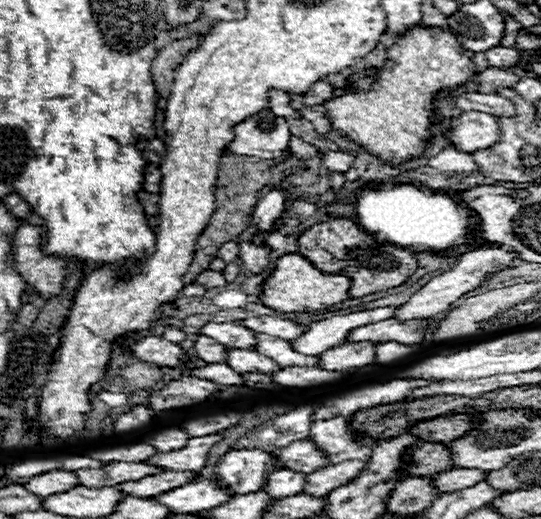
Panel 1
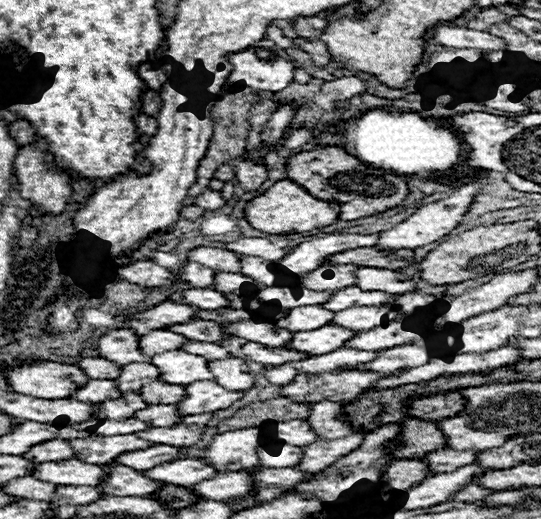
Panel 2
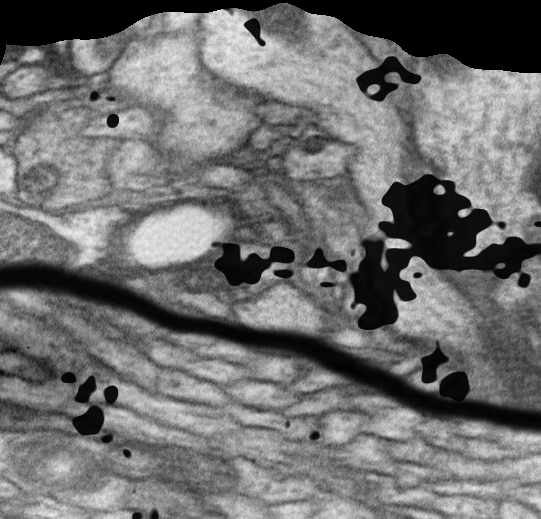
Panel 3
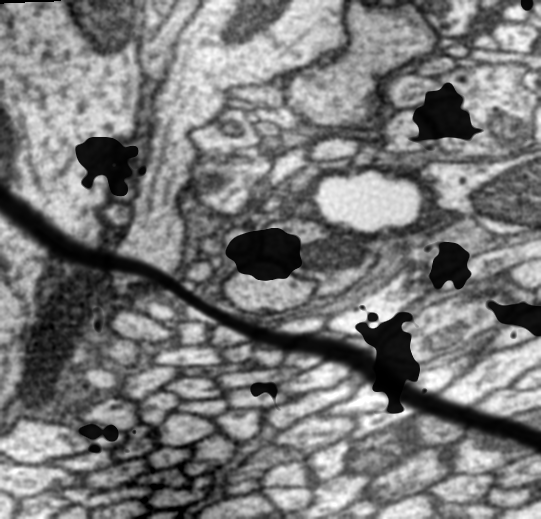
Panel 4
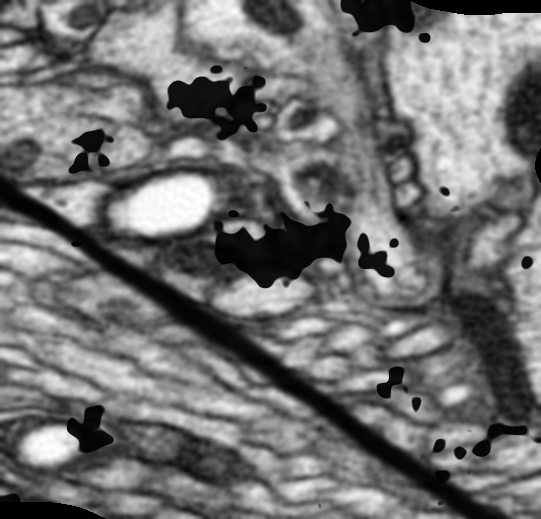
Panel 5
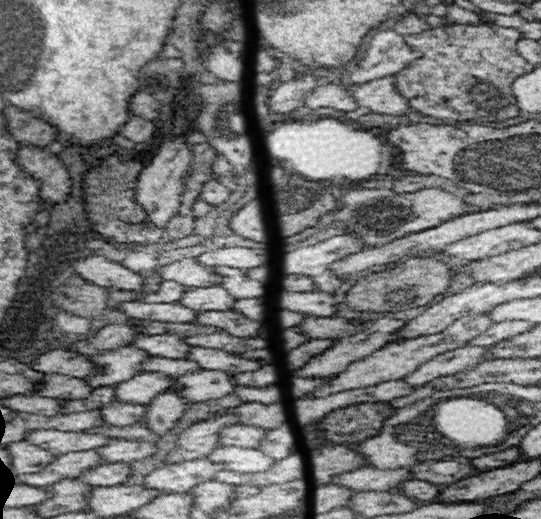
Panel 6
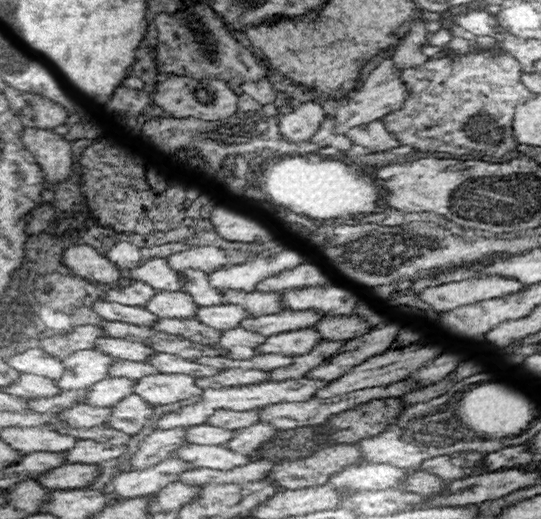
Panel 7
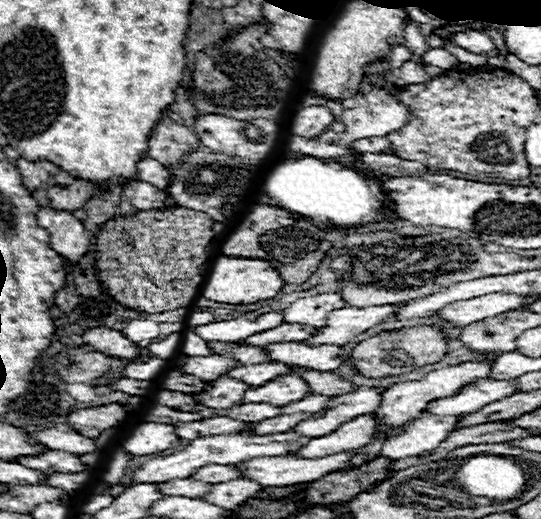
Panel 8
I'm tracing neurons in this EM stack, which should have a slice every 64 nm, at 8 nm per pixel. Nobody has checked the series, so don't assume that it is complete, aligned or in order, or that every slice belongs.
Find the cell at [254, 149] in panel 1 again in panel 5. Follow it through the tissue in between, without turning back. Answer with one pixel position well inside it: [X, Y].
[299, 119]

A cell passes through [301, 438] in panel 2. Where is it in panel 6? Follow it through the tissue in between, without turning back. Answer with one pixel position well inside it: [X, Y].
[244, 437]

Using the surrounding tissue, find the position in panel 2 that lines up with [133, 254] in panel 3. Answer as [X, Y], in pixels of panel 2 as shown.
[435, 157]

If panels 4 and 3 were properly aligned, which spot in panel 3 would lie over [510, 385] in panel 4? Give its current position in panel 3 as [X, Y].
[53, 373]

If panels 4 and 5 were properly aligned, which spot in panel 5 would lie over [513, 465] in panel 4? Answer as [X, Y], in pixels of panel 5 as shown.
[68, 484]

